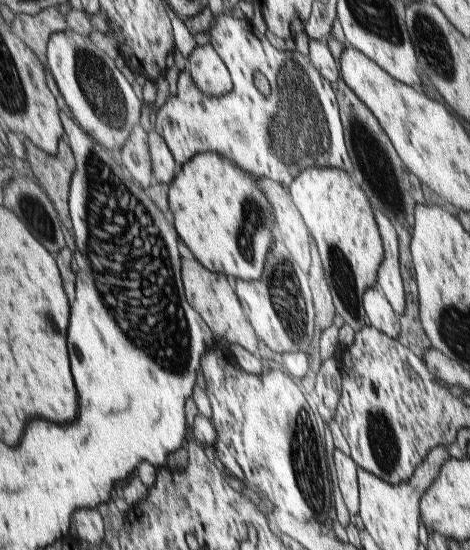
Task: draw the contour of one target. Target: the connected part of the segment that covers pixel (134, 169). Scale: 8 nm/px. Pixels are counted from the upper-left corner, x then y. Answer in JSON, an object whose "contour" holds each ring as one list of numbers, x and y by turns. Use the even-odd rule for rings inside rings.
{"contour":[[142,126,134,128,132,137,121,150,123,166,131,171,134,179,144,188,156,183,153,174,153,161,149,148,149,134]]}

